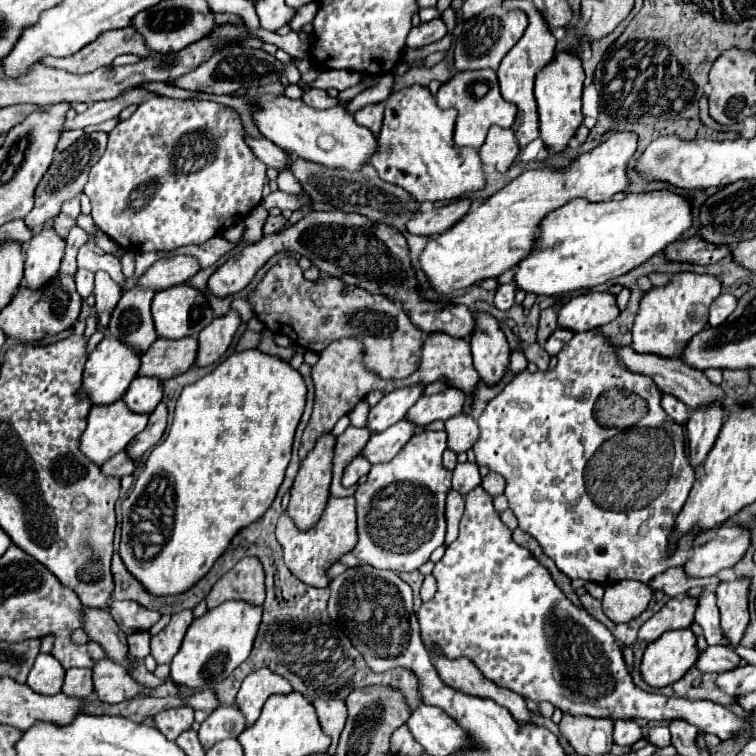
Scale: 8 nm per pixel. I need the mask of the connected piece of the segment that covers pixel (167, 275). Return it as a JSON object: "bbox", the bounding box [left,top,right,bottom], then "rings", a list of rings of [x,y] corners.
{"bbox":[137,256,201,290],"rings":[[[171,256],[157,260],[137,282],[155,290],[165,290],[175,284],[183,284],[201,270],[201,264],[191,256]]]}

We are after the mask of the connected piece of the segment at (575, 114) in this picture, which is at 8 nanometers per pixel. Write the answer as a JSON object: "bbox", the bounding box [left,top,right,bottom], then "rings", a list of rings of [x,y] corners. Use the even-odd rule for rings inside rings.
{"bbox":[535,52,583,152],"rings":[[[569,52],[557,54],[555,60],[551,60],[535,80],[535,98],[539,108],[539,134],[545,144],[545,148],[553,152],[563,152],[569,144],[569,140],[575,136],[577,128],[583,124],[581,114],[581,92],[583,92],[583,66],[581,60]]]}

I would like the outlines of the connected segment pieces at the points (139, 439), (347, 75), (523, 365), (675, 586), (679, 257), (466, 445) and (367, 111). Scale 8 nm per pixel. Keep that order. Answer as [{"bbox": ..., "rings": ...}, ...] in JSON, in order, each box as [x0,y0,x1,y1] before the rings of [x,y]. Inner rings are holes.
[{"bbox":[127,402,167,460],"rings":[[[161,402],[161,404],[149,414],[149,424],[147,424],[147,428],[145,428],[139,436],[135,436],[135,440],[131,440],[131,444],[127,444],[127,454],[129,454],[133,460],[141,458],[149,448],[153,448],[153,446],[161,440],[165,428],[167,428],[167,406],[165,406],[165,402]]]},{"bbox":[298,70,361,92],"rings":[[[329,70],[329,72],[319,72],[319,76],[311,82],[311,84],[305,84],[303,80],[298,82],[300,88],[318,88],[327,90],[329,88],[335,88],[339,92],[355,86],[361,82],[361,76],[357,72],[351,72],[349,70]]]},{"bbox":[509,350,527,376],"rings":[[[515,350],[513,354],[511,354],[511,364],[509,364],[509,370],[517,376],[519,372],[523,372],[523,370],[527,370],[527,358],[523,356],[523,352],[521,350]]]},{"bbox":[647,566,720,598],"rings":[[[675,566],[675,568],[667,568],[665,572],[661,572],[659,576],[655,576],[653,580],[649,580],[647,586],[649,586],[651,590],[655,590],[655,592],[661,590],[661,592],[667,594],[669,598],[673,598],[673,596],[685,594],[685,592],[687,592],[689,588],[693,588],[693,586],[705,586],[715,591],[720,582],[717,576],[691,578],[691,576],[687,576],[687,572],[683,570],[683,566]]]},{"bbox":[665,236,731,264],"rings":[[[699,236],[687,238],[687,240],[675,240],[675,244],[669,244],[665,248],[665,258],[669,262],[689,262],[689,264],[715,264],[723,258],[731,256],[727,246],[715,246]]]},{"bbox":[445,414,479,452],"rings":[[[460,414],[445,421],[445,432],[447,432],[447,448],[453,452],[467,452],[473,448],[475,440],[479,440],[477,424],[471,416]]]},{"bbox":[355,104,385,136],"rings":[[[369,104],[369,106],[365,106],[363,110],[359,110],[355,114],[355,122],[361,124],[361,126],[371,128],[371,132],[375,132],[375,136],[379,136],[381,120],[383,120],[383,110],[385,110],[383,104]]]}]

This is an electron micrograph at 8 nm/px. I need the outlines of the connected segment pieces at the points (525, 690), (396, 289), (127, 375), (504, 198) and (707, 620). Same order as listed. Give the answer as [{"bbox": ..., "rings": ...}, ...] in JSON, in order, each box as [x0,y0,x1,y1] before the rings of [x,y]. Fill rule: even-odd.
[{"bbox":[417,486,743,740],"rings":[[[477,486],[465,498],[467,508],[461,518],[459,538],[447,546],[443,558],[435,564],[437,592],[433,602],[423,602],[417,620],[421,640],[427,650],[439,648],[445,658],[469,658],[481,674],[497,686],[509,688],[533,702],[551,702],[563,714],[593,716],[593,718],[645,718],[645,720],[685,720],[701,732],[711,732],[719,740],[731,740],[743,732],[741,710],[731,710],[711,700],[687,700],[649,694],[637,688],[631,680],[623,652],[615,636],[583,608],[575,606],[553,582],[549,570],[535,556],[513,542],[511,530],[501,522],[491,504],[491,496]]]},{"bbox":[209,210,477,338],"rings":[[[341,210],[333,212],[309,212],[309,216],[301,218],[297,224],[283,228],[281,232],[275,232],[271,236],[263,236],[255,244],[247,244],[245,250],[241,250],[237,256],[229,258],[211,278],[209,278],[209,290],[215,296],[231,296],[241,292],[257,274],[263,264],[275,256],[277,252],[295,252],[299,256],[309,258],[321,272],[341,278],[347,284],[365,288],[371,294],[383,294],[391,296],[395,300],[403,302],[403,308],[409,312],[411,322],[421,328],[425,334],[443,332],[453,338],[469,338],[477,330],[477,322],[473,318],[473,312],[467,306],[461,304],[431,304],[425,302],[417,290],[415,272],[409,264],[409,252],[407,242],[401,232],[397,232],[391,226],[375,224],[367,220],[361,214],[345,214]],[[445,314],[453,314],[453,320],[447,320]]]},{"bbox":[83,338,141,404],"rings":[[[103,338],[97,348],[89,354],[89,360],[85,364],[85,374],[83,374],[83,396],[89,396],[93,404],[113,404],[115,400],[119,400],[131,380],[137,376],[139,372],[139,364],[141,364],[141,352],[127,346],[125,342],[117,340],[117,338]]]},{"bbox":[407,132,637,294],"rings":[[[613,132],[597,148],[581,154],[569,166],[569,170],[557,172],[553,168],[541,168],[523,172],[489,200],[485,200],[477,210],[469,210],[471,202],[461,198],[449,202],[447,206],[415,214],[407,222],[407,232],[431,238],[419,256],[421,270],[425,272],[429,286],[437,294],[451,294],[453,290],[469,288],[485,278],[497,278],[505,270],[519,264],[519,260],[523,260],[523,256],[535,248],[535,234],[543,216],[555,208],[561,208],[567,204],[567,200],[585,198],[591,202],[603,202],[625,190],[629,184],[627,162],[633,158],[635,148],[637,136],[633,132]]]},{"bbox":[695,590,731,646],"rings":[[[705,590],[701,596],[699,596],[699,606],[697,606],[697,612],[695,612],[695,622],[703,628],[705,632],[705,640],[709,646],[715,646],[715,644],[725,644],[725,646],[731,646],[723,640],[723,632],[719,632],[719,610],[717,610],[717,604],[715,604],[715,594]]]}]

